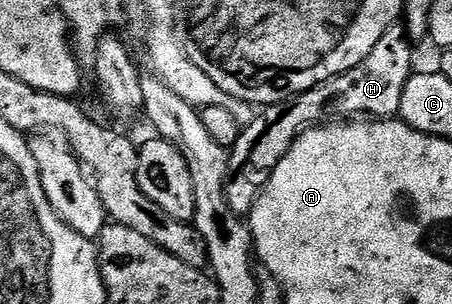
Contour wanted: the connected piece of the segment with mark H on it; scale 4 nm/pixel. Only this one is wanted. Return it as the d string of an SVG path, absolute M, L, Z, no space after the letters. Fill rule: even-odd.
M394 26L375 42L375 50L342 76L332 76L327 82L316 84L292 100L270 104L258 111L255 122L244 125L241 136L229 152L229 173L225 179L225 197L236 216L248 217L258 198L255 191L263 184L263 177L272 172L278 162L291 150L294 140L308 128L322 124L345 122L350 118L393 118L400 110L404 84L414 74L413 48L404 27Z

